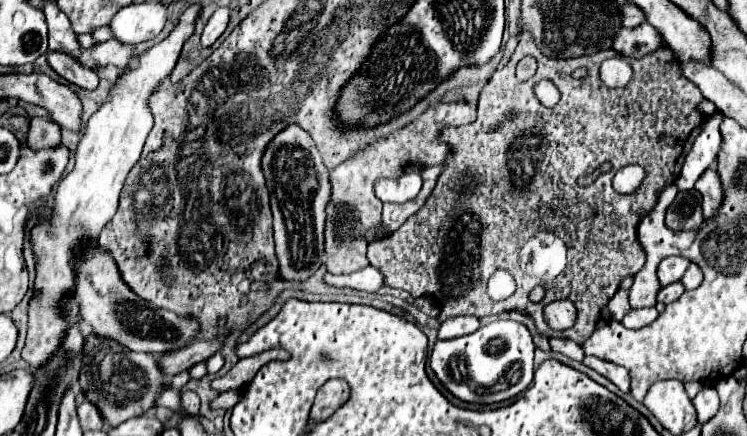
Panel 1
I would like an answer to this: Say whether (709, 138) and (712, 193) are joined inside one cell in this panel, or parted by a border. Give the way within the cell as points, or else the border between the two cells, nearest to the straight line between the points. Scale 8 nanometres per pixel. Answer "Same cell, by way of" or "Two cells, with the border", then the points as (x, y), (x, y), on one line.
Two cells, with the border (694, 189), (695, 182), (701, 177), (701, 174), (715, 164)

